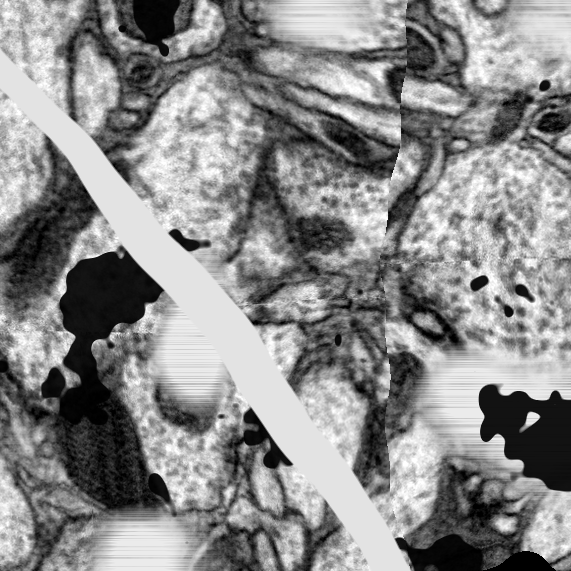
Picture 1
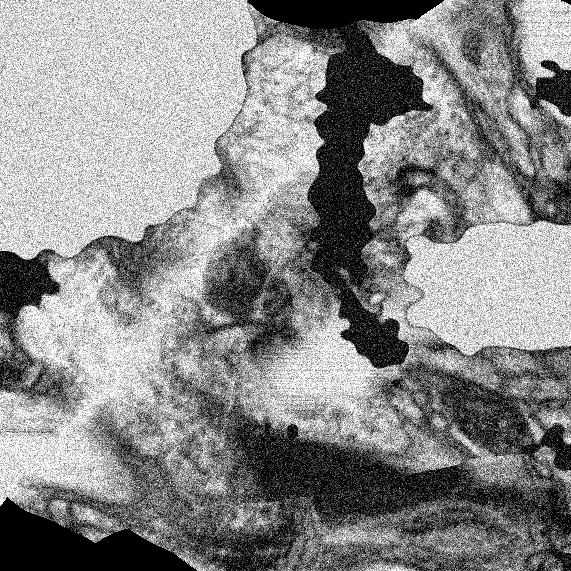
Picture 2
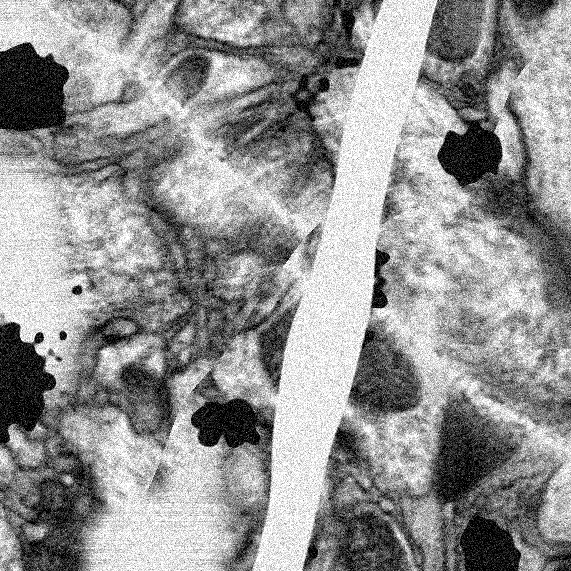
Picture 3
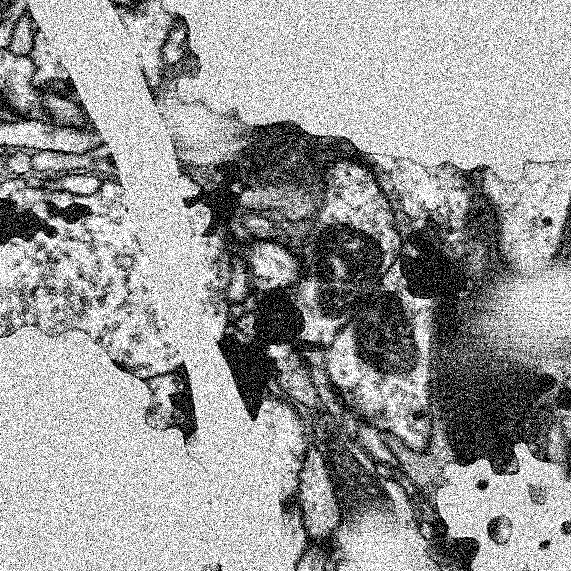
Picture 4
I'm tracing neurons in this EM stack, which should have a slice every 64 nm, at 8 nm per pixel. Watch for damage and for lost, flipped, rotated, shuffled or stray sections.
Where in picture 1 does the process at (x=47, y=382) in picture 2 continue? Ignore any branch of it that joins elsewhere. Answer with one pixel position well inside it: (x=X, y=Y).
(x=120, y=120)

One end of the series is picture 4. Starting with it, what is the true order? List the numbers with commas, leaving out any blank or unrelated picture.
4, 2, 3, 1

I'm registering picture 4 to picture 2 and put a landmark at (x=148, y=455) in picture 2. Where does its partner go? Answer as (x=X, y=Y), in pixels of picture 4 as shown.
(x=496, y=243)

